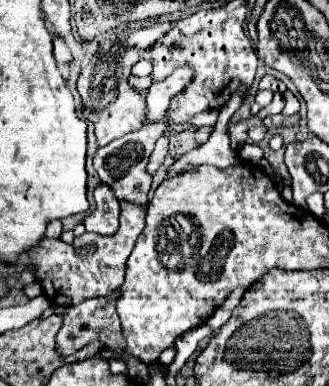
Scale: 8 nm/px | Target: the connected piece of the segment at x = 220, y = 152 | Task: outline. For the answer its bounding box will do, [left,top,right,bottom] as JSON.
[166,85,250,179]

